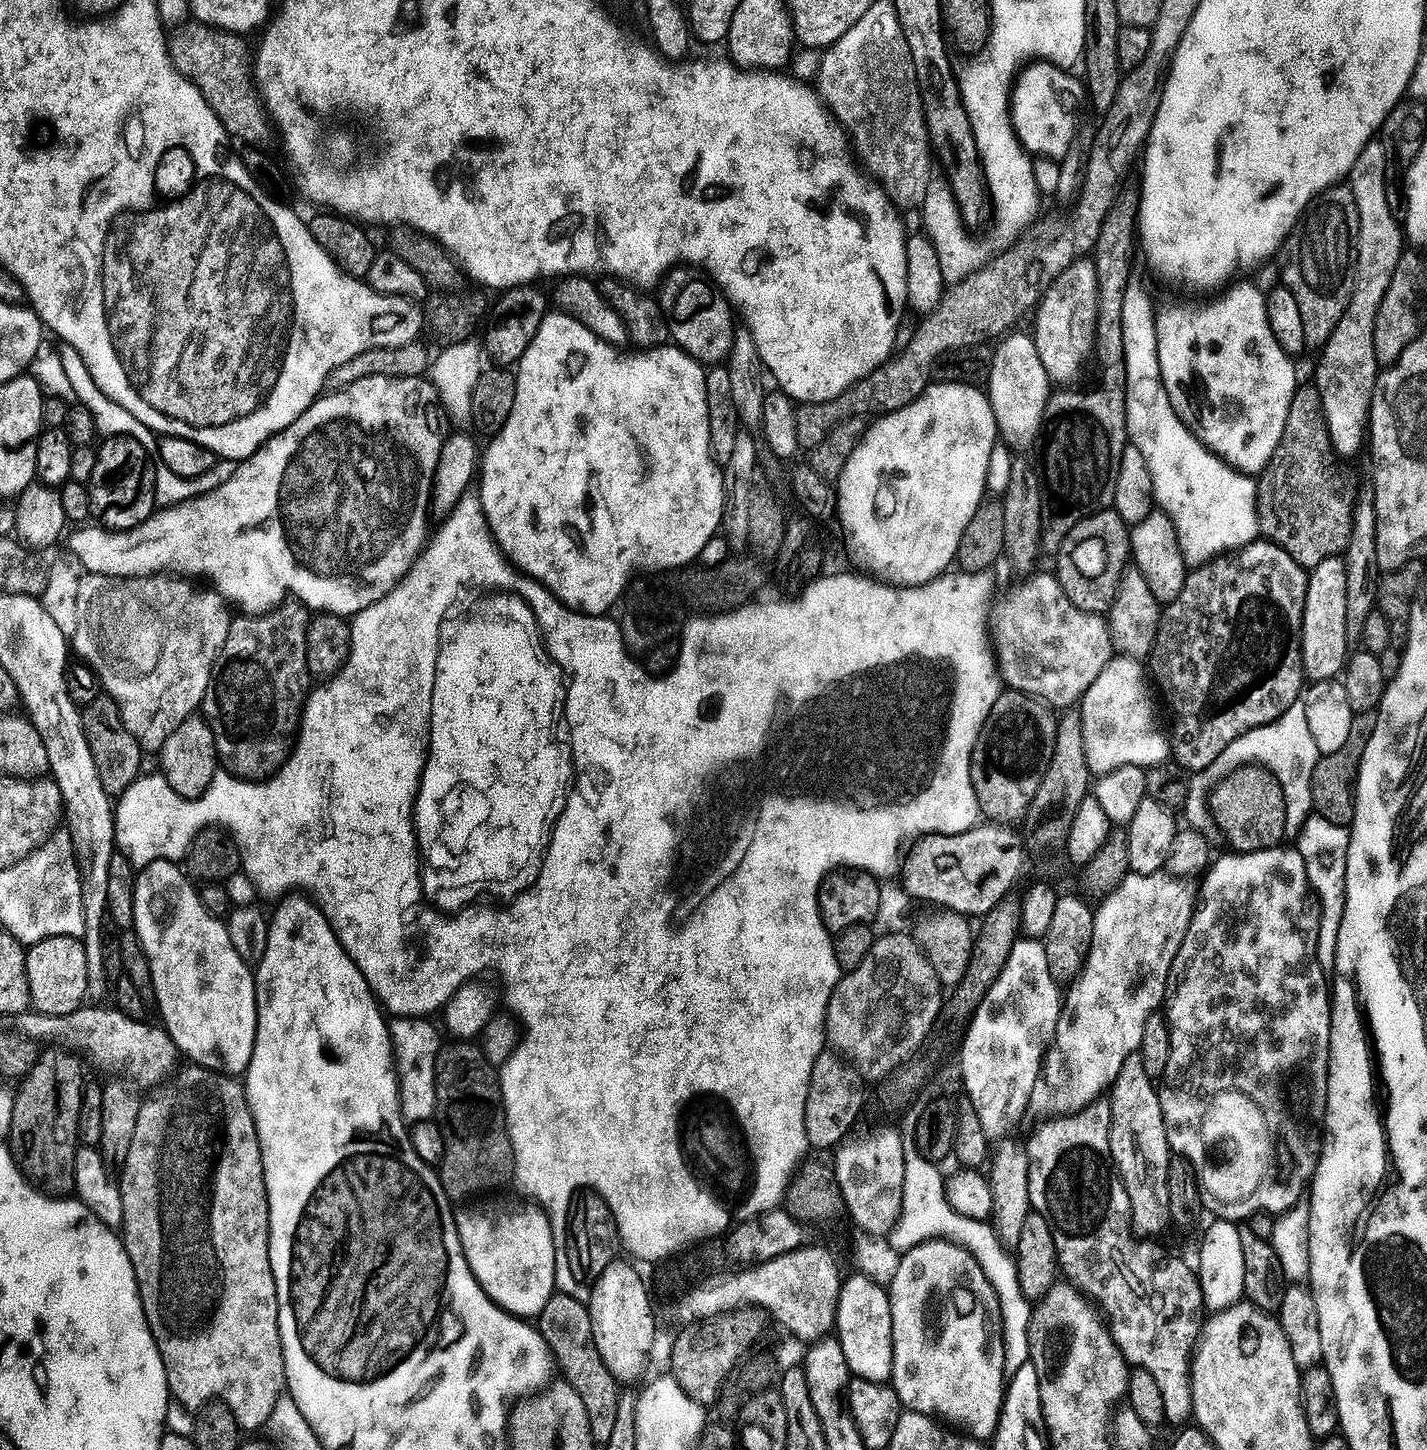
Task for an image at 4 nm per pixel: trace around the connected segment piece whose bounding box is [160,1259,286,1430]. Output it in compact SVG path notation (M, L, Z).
M259 1259L260 1264L228 1264L234 1260L226 1260L226 1290L222 1298L222 1308L210 1328L212 1334L220 1336L198 1336L196 1330L188 1340L170 1340L164 1342L164 1348L160 1352L164 1357L164 1369L168 1375L168 1391L171 1399L176 1400L184 1408L199 1410L209 1402L225 1404L233 1415L241 1429L260 1428L264 1423L269 1423L277 1409L276 1395L280 1388L285 1387L284 1355L280 1349L280 1330L277 1326L277 1309L268 1309L268 1298L274 1293L274 1281L272 1270L264 1271L264 1259Z

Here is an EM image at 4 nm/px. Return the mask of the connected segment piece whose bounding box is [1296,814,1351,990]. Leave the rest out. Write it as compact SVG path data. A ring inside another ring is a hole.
M1311 815L1301 832L1298 842L1296 842L1296 849L1299 856L1303 860L1304 869L1306 870L1309 889L1313 892L1320 902L1320 918L1318 920L1318 932L1314 934L1314 945L1312 948L1312 956L1314 959L1314 967L1311 967L1311 981L1314 982L1316 989L1324 988L1324 976L1326 972L1333 973L1336 965L1336 950L1338 930L1341 929L1342 918L1345 912L1345 866L1346 858L1348 857L1349 838L1351 833L1344 828L1334 826L1330 822L1318 815Z

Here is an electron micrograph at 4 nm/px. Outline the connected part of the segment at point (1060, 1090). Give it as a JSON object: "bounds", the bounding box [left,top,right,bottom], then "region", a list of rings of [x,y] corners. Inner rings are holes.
{"bounds":[1033,870,1198,1118],"region":[[[1163,870],[1149,876],[1129,874],[1122,886],[1118,886],[1118,890],[1095,909],[1092,948],[1084,961],[1083,972],[1069,987],[1073,988],[1068,997],[1067,994],[1063,997],[1057,1034],[1051,1047],[1056,1056],[1047,1057],[1042,1072],[1043,1079],[1048,1079],[1052,1088],[1037,1086],[1033,1090],[1033,1101],[1048,1100],[1049,1110],[1063,1118],[1088,1108],[1111,1089],[1122,1066],[1141,1051],[1146,1022],[1151,1015],[1159,1013],[1165,1003],[1170,970],[1178,958],[1178,950],[1182,950],[1197,903],[1198,884],[1195,879],[1172,876]]]}

